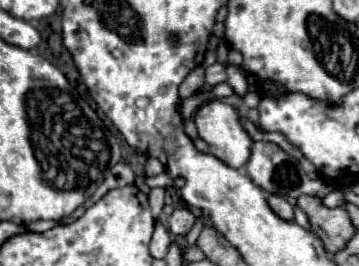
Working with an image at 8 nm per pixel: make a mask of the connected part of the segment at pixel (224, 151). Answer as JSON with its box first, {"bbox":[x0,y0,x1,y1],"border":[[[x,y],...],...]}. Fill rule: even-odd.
{"bbox":[193,101,253,169],"border":[[[223,101],[203,103],[193,117],[199,137],[209,145],[209,153],[239,169],[251,155],[253,139],[241,127],[237,111]]]}

